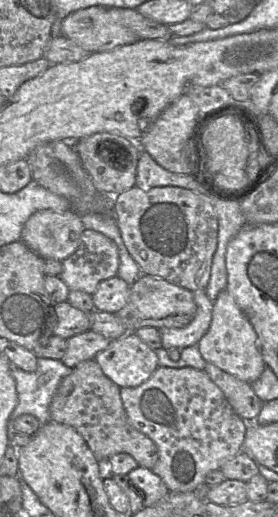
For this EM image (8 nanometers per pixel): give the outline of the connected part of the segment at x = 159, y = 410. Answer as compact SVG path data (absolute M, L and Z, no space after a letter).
M159 366L151 375L151 377L141 385L137 387L120 388L120 397L130 424L135 429L148 436L156 444L159 452L159 458L151 470L162 479L170 492L188 492L202 488L202 486L205 484L206 475L210 471L220 469L224 462L242 452L242 446L247 429L247 422L233 411L223 392L210 379L204 370L198 370L193 367L170 368Z

